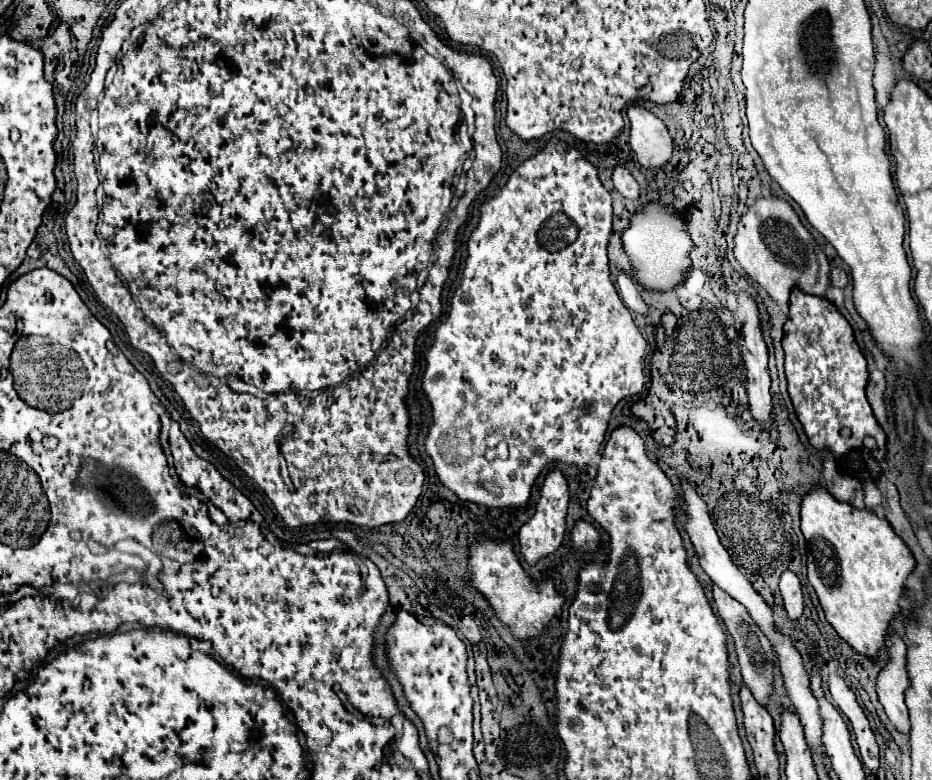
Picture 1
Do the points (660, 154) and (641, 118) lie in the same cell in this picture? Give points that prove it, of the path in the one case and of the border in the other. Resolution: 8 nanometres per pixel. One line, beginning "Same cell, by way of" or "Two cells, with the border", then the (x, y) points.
Same cell, by way of (651, 136)

